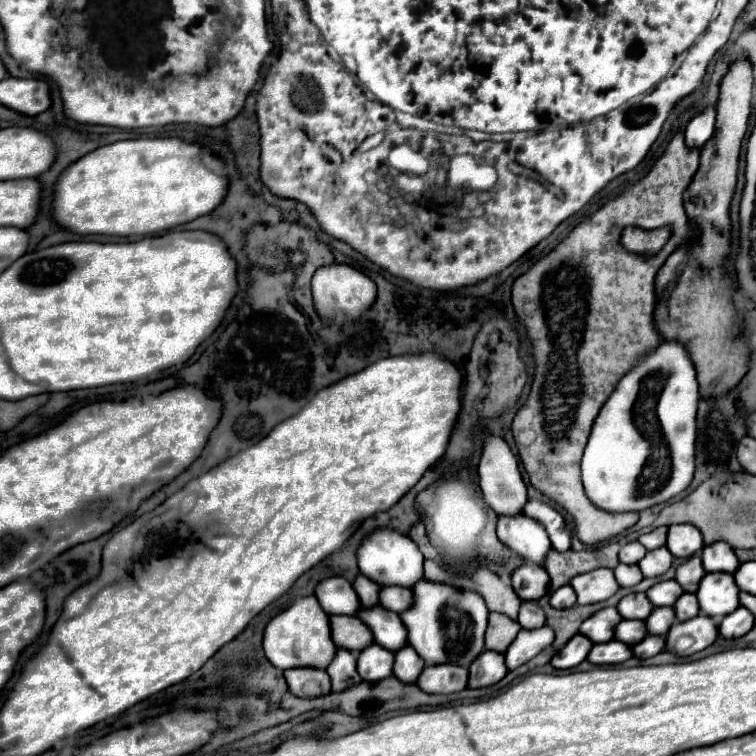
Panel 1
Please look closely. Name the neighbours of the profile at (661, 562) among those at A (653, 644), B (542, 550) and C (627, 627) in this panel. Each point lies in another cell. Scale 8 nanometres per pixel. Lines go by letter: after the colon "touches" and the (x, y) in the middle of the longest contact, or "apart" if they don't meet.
A: apart
B: apart
C: apart

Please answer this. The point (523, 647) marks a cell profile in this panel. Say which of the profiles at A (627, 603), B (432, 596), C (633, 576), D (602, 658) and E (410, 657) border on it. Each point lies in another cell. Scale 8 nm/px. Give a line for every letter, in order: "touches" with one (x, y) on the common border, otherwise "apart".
A: apart
B: apart
C: apart
D: apart
E: apart

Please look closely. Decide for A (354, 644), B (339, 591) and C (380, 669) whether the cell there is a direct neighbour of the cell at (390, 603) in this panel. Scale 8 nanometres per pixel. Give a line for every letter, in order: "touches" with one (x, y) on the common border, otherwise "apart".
A: apart
B: apart
C: apart

